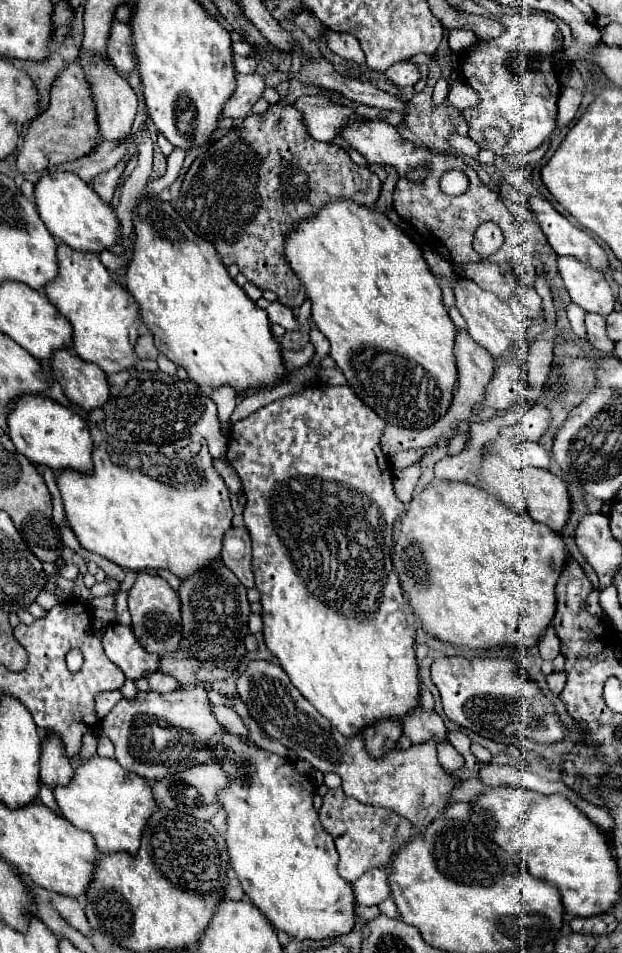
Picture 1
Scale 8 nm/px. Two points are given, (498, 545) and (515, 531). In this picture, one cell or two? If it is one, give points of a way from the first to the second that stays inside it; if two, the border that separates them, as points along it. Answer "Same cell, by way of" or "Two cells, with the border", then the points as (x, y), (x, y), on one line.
Same cell, by way of (509, 539)

